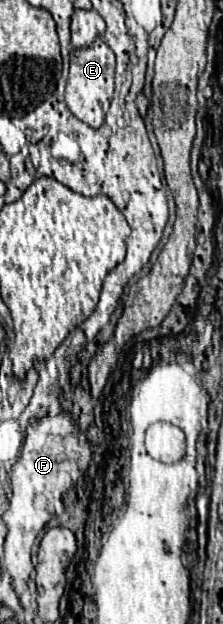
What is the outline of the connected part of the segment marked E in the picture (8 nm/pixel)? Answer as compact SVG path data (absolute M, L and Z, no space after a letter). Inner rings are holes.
M97 37L91 47L75 49L71 55L65 103L69 111L89 127L99 127L105 121L105 113L113 97L113 73L115 73L115 55L101 37Z

